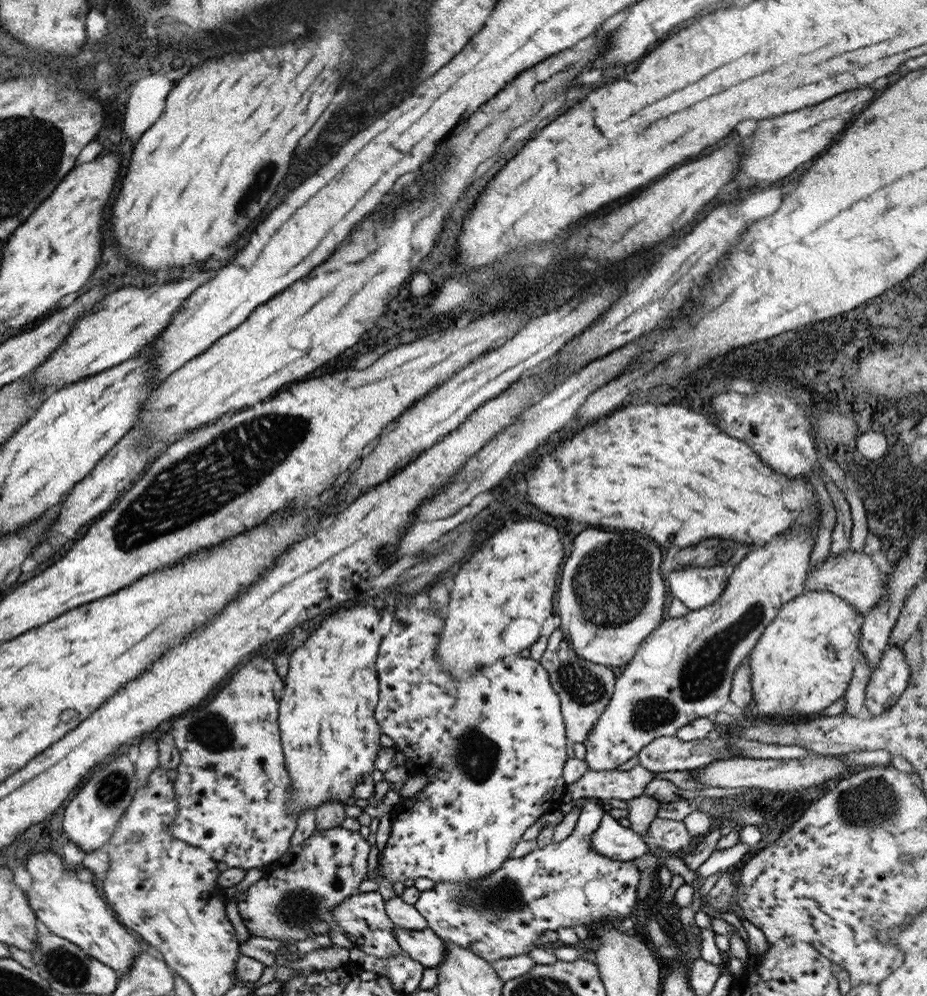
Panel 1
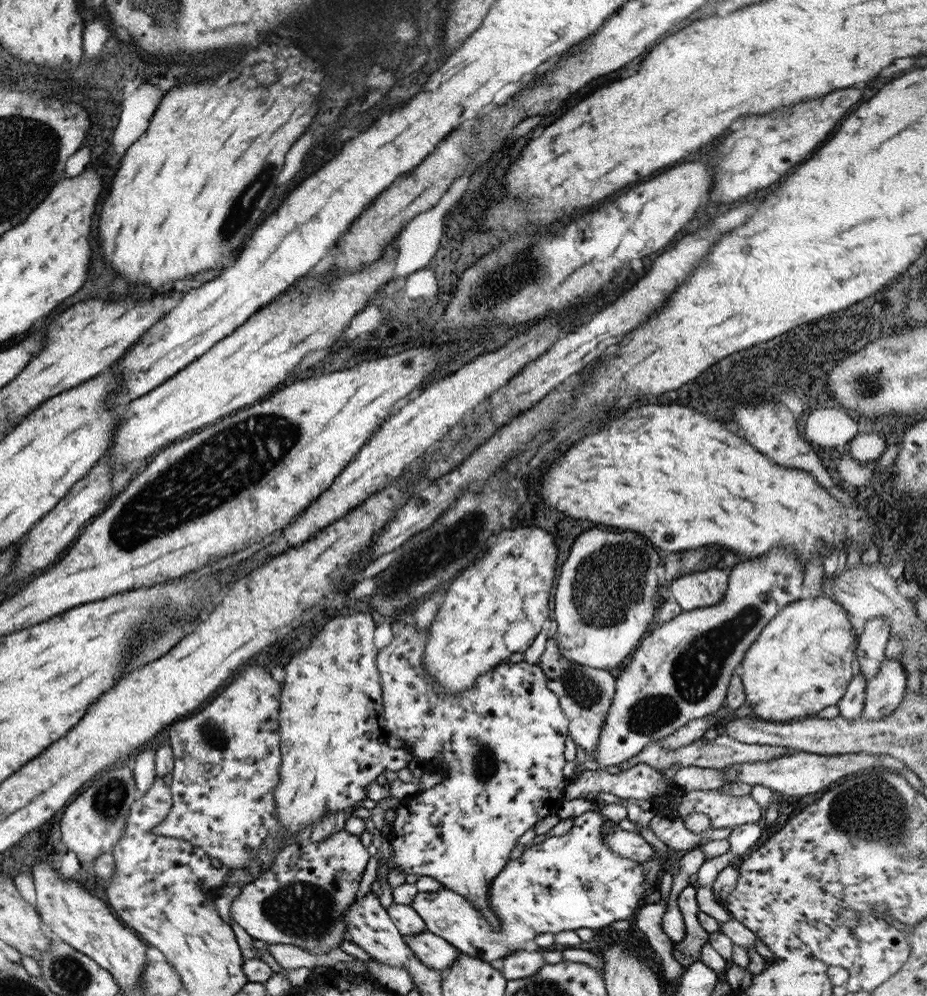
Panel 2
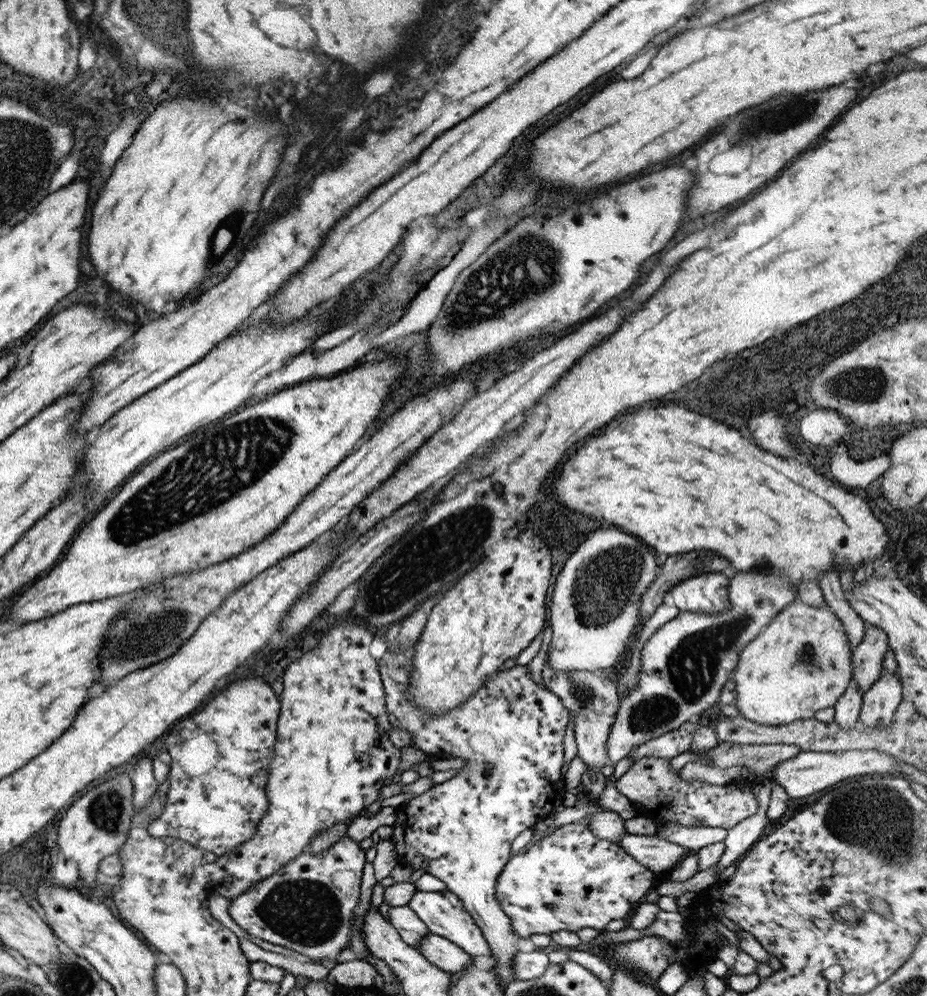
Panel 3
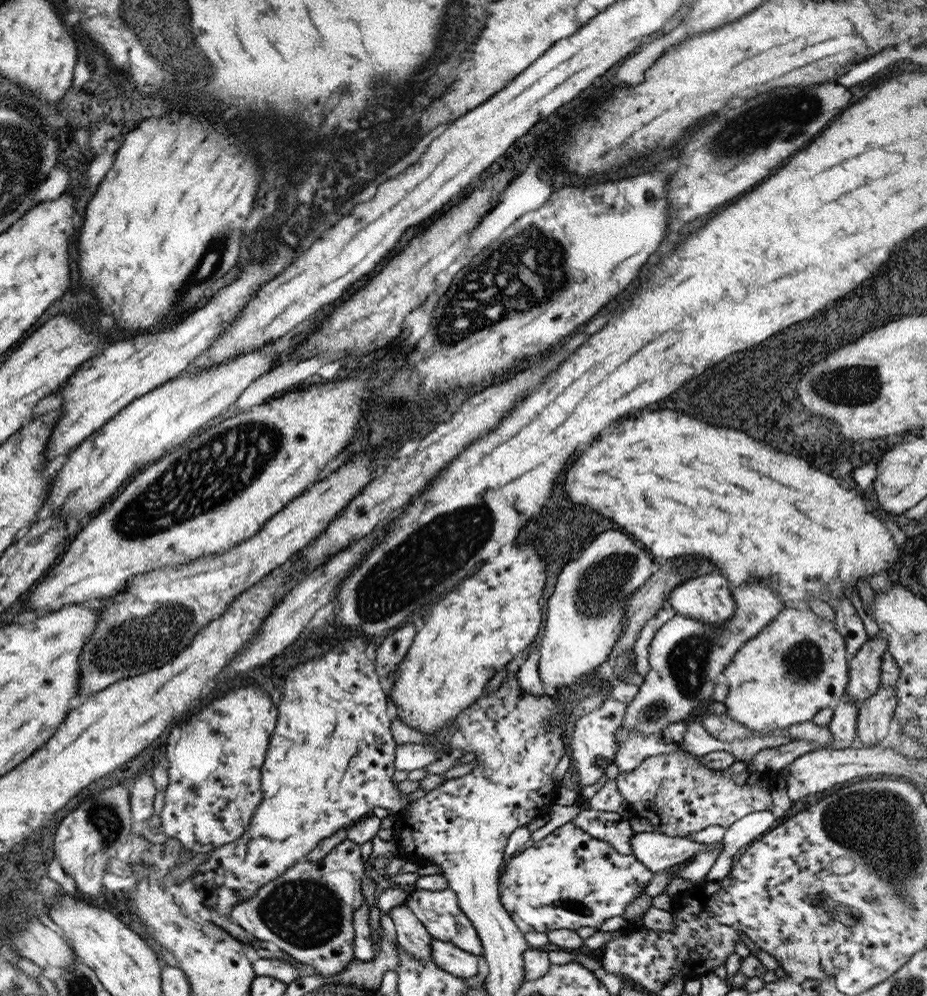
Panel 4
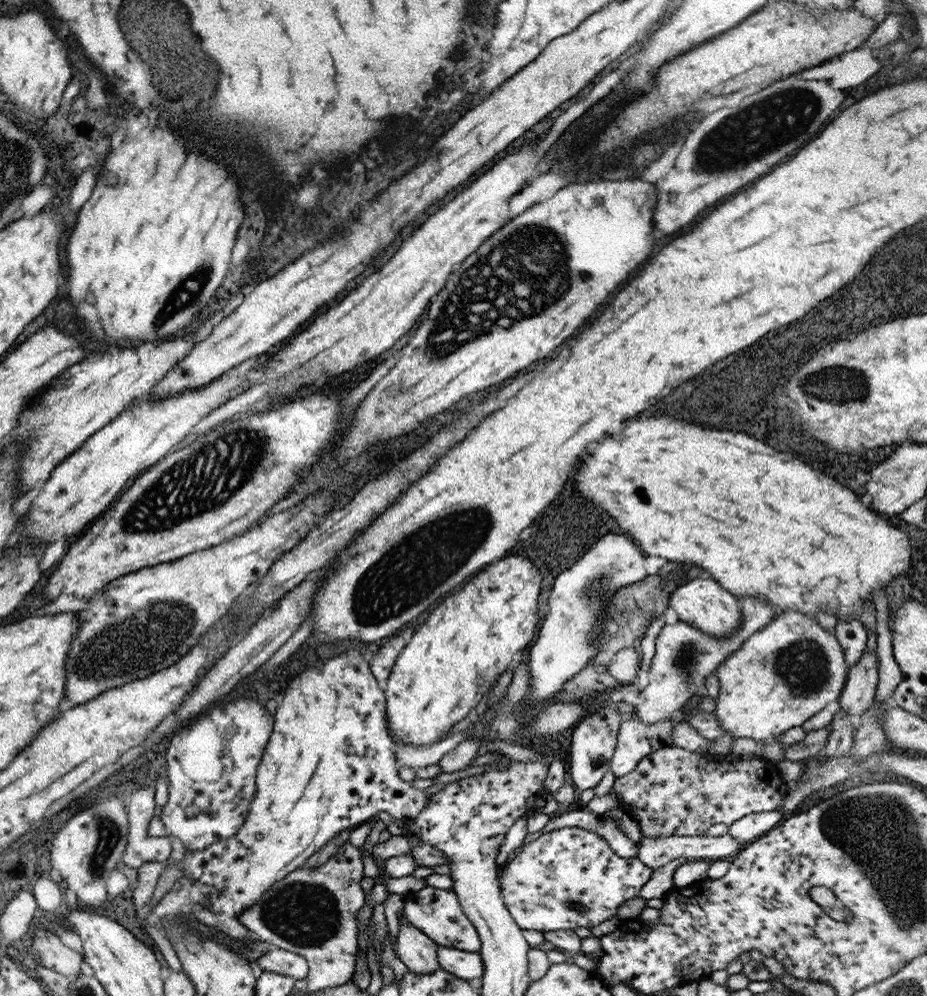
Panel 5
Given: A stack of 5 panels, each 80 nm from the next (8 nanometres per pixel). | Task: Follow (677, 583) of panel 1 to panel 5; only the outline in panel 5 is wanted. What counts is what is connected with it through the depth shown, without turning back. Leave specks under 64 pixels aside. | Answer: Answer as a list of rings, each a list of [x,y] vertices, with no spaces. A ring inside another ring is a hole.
[[[703,575],[696,576],[672,590],[668,594],[667,606],[677,614],[679,621],[687,623],[709,638],[727,638],[739,628],[740,607],[737,598],[721,588],[715,580],[705,578]]]

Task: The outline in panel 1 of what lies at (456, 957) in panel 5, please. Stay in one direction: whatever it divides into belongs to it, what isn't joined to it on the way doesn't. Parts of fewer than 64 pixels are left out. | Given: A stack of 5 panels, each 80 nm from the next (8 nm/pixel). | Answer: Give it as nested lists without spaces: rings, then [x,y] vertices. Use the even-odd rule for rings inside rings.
[[[394,925],[394,939],[400,949],[424,968],[436,968],[444,957],[443,940],[431,929],[407,930]]]

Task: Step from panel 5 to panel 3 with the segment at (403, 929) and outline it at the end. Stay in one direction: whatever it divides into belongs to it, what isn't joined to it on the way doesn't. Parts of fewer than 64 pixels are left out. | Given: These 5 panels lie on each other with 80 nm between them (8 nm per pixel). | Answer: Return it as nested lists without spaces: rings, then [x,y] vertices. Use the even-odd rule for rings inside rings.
[[[407,905],[389,907],[388,913],[389,923],[395,927],[400,939],[418,952],[418,944],[428,933],[424,923]]]

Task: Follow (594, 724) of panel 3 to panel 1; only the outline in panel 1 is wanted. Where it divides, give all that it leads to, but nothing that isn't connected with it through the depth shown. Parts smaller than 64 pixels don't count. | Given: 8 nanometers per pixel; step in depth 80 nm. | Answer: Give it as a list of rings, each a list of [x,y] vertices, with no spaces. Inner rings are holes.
[[[559,627],[547,636],[547,646],[538,662],[545,670],[551,688],[558,697],[567,740],[582,743],[611,698],[615,680],[613,672],[605,666],[591,664],[575,656]]]

